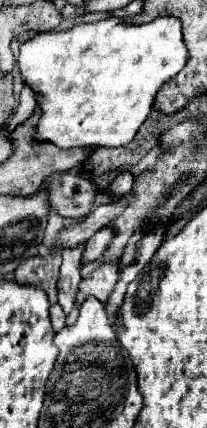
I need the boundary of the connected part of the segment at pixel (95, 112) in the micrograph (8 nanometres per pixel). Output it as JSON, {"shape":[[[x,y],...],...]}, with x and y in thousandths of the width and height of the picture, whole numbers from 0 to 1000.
{"shape":[[[783,37],[686,61],[609,56],[589,42],[512,42],[444,56],[367,56],[319,75],[174,79],[97,107],[77,140],[97,182],[155,206],[203,262],[164,327],[251,332],[309,350],[473,341],[570,346],[628,336],[715,276],[754,215],[889,159],[899,140],[908,117],[879,98],[879,56],[831,37]]]}

